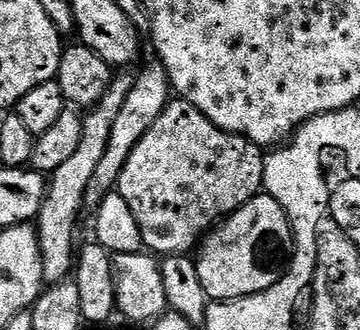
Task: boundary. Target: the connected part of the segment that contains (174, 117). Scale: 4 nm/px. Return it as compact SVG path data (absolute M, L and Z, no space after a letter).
M172 100L160 113L158 120L154 120L154 128L150 128L150 132L146 132L146 136L142 136L142 140L138 140L138 144L130 152L130 156L120 173L118 193L126 200L126 204L130 204L130 212L134 212L134 220L138 220L138 228L142 232L145 247L153 255L188 256L201 245L202 239L217 223L227 218L234 211L241 210L251 198L255 198L257 194L261 193L264 184L265 157L265 151L261 147L254 145L250 139L244 138L240 134L230 134L228 131L218 128L218 124L214 124L201 110L194 108L194 104L183 100Z

